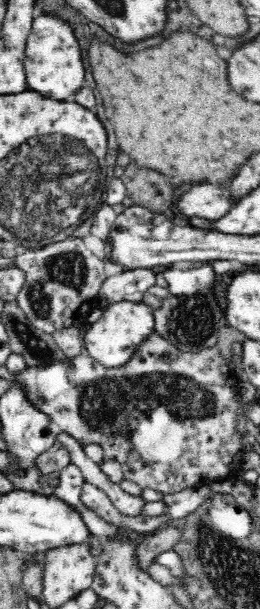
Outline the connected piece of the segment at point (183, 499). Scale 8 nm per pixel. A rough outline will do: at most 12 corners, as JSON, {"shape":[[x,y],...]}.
{"shape":[[205,483],[165,493],[167,519],[193,513],[214,492]]}

